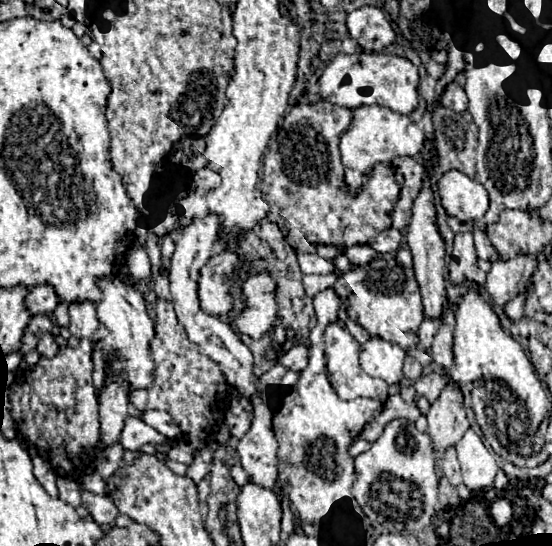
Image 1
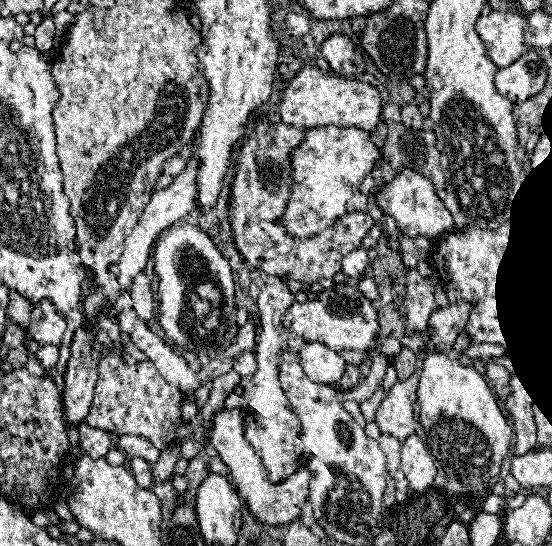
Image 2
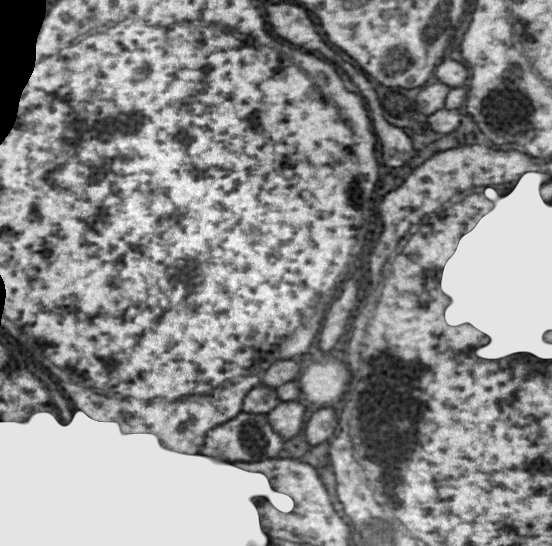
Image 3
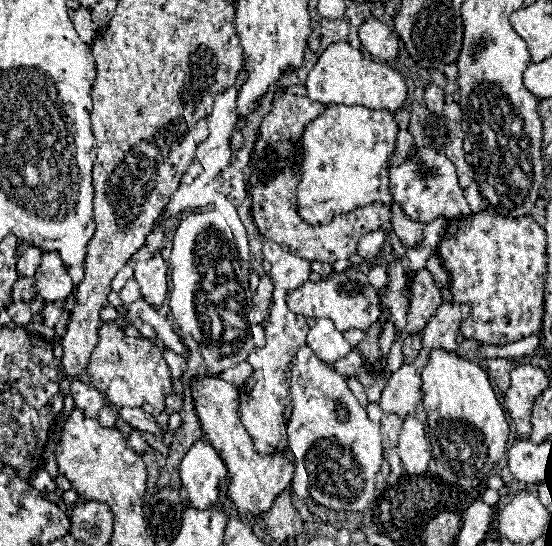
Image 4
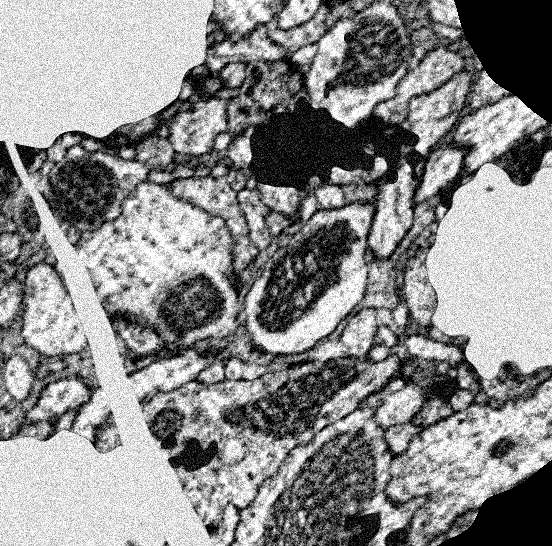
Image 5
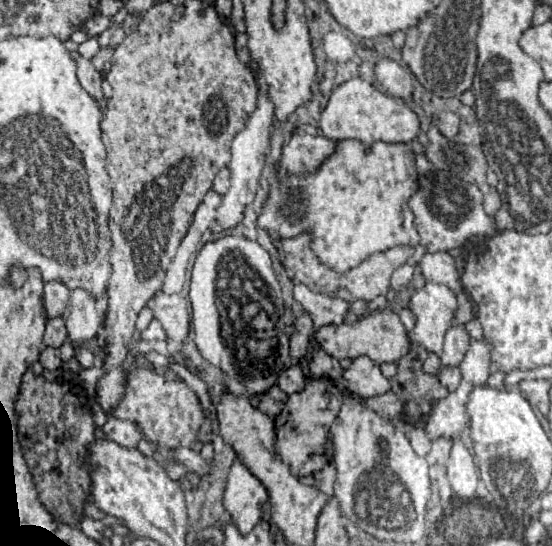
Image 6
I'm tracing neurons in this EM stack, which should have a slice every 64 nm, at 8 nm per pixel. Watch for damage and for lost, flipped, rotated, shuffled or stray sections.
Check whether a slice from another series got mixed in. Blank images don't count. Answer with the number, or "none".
3

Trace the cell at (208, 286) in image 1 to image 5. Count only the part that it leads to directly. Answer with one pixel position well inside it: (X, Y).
(358, 335)

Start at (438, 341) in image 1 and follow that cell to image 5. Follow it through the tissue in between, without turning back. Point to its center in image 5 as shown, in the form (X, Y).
(232, 75)

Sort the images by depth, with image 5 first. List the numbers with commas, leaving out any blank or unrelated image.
5, 6, 4, 2, 1

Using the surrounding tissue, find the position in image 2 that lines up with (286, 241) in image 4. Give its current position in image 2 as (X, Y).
(272, 265)

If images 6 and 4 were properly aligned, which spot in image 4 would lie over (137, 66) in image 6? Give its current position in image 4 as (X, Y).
(135, 27)

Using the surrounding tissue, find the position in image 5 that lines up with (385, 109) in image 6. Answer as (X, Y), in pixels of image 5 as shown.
(37, 300)

